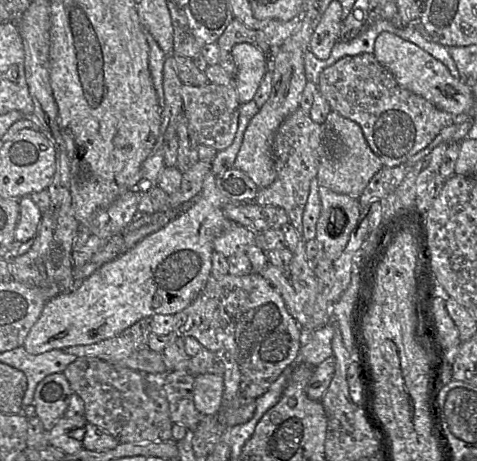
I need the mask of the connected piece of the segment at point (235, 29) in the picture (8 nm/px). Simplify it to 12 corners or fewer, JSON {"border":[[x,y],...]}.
{"border":[[237,19],[216,43],[219,63],[230,76],[237,71],[231,53],[236,44],[248,43],[266,57],[274,51],[264,32]]}

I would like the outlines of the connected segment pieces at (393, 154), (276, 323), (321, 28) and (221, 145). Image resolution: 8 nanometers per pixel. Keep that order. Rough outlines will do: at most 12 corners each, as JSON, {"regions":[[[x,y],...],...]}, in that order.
{"regions":[[[373,53],[316,85],[383,166],[426,148],[451,114],[401,87]],[[261,275],[210,277],[174,316],[223,363],[222,409],[263,396],[306,334]],[[341,4],[320,14],[308,50],[327,59],[341,33]],[[183,84],[199,145],[225,150],[239,126],[234,86]]]}

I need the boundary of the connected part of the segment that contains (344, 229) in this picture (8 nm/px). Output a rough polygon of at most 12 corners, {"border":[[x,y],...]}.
{"border":[[319,186],[315,239],[336,260],[361,215],[358,200]]}

